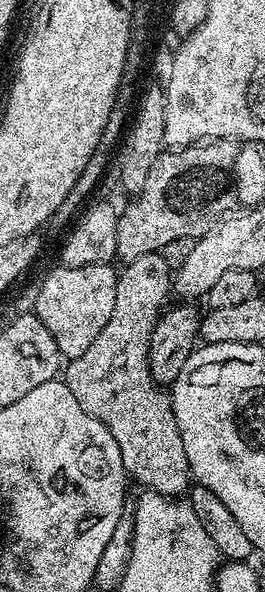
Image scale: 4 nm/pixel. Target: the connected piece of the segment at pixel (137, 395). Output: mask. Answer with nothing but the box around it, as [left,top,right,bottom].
[62,252,190,498]

